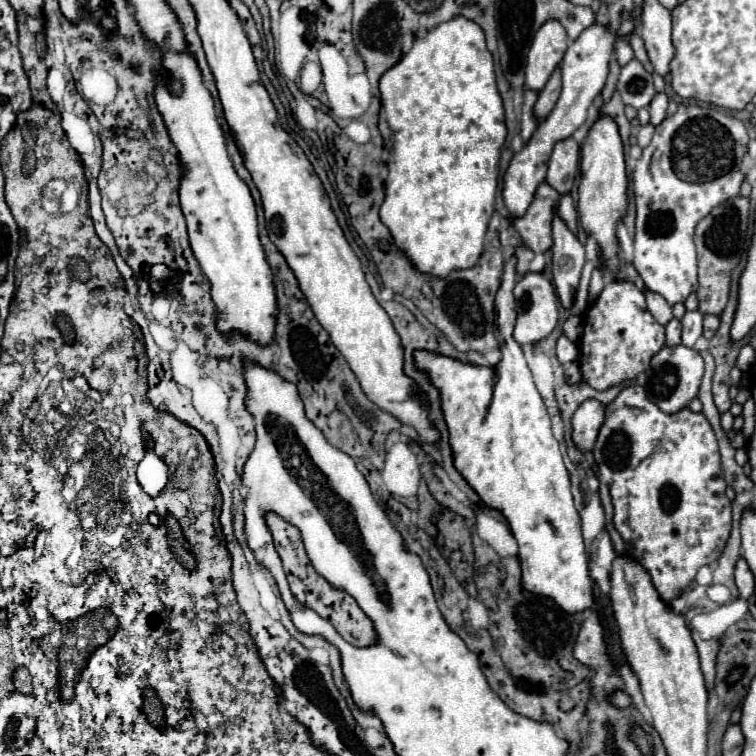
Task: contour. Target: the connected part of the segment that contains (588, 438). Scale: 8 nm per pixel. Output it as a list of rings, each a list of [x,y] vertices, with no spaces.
[[[587,400],[573,414],[573,440],[581,450],[593,450],[601,422],[605,422],[605,404]]]

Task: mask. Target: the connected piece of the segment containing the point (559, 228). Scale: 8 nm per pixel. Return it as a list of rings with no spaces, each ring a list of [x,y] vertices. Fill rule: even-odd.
[[[553,214],[553,284],[557,290],[557,296],[565,310],[571,308],[573,296],[581,278],[581,270],[585,264],[585,248],[577,240],[577,236],[565,226],[565,222],[559,218],[559,214]]]

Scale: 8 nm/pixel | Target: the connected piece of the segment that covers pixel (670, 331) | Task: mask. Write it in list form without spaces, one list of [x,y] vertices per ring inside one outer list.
[[[671,320],[667,326],[665,326],[665,330],[667,330],[667,344],[669,346],[679,346],[681,344],[681,322],[679,320]]]

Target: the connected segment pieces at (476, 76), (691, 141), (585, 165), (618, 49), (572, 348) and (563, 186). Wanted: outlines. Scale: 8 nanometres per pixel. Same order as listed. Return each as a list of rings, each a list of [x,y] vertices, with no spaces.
[[[451,18],[449,22],[441,22],[433,30],[429,30],[423,38],[415,38],[411,50],[401,56],[401,60],[391,66],[379,80],[381,90],[381,118],[379,118],[379,130],[387,138],[389,148],[389,176],[385,180],[385,202],[381,206],[381,222],[391,230],[391,236],[395,244],[407,254],[407,258],[413,262],[413,266],[421,272],[435,274],[439,278],[447,276],[455,268],[471,268],[477,264],[481,252],[483,252],[483,240],[487,232],[489,218],[495,210],[495,190],[497,190],[497,176],[499,176],[499,156],[501,146],[505,142],[507,130],[505,130],[505,116],[503,116],[503,100],[497,92],[495,72],[493,72],[493,56],[487,50],[485,34],[481,26],[469,18]]]
[[[681,104],[679,110],[665,118],[657,128],[655,128],[655,134],[653,134],[653,140],[651,144],[643,150],[643,156],[639,158],[637,162],[637,170],[633,174],[633,192],[635,192],[635,204],[637,204],[637,230],[635,230],[635,252],[633,252],[633,266],[635,270],[639,272],[639,276],[643,278],[645,286],[651,290],[651,292],[657,292],[661,294],[671,306],[677,304],[677,302],[685,302],[685,298],[689,294],[693,294],[697,290],[697,252],[695,252],[695,244],[693,244],[693,232],[695,232],[695,226],[701,218],[705,218],[711,208],[715,208],[717,204],[721,202],[727,202],[729,198],[737,196],[739,194],[739,188],[741,188],[741,182],[745,180],[743,172],[741,172],[741,160],[747,152],[747,144],[749,144],[749,134],[747,134],[747,128],[745,124],[739,120],[739,118],[733,118],[733,116],[727,116],[723,114],[721,110],[717,108],[711,108],[711,106],[697,106],[697,104]]]
[[[601,116],[591,128],[581,146],[579,180],[579,210],[580,226],[591,234],[601,246],[607,272],[619,276],[619,260],[617,260],[617,234],[615,224],[623,218],[627,208],[627,172],[625,172],[625,154],[623,142],[619,136],[617,122],[609,116]]]
[[[619,40],[619,42],[615,44],[615,56],[617,56],[619,66],[625,66],[625,64],[633,58],[633,50],[631,50],[631,46],[629,46],[625,40]]]
[[[560,336],[557,340],[557,358],[561,364],[571,364],[576,362],[579,357],[579,349],[576,343],[566,336]]]
[[[573,138],[557,142],[549,158],[547,184],[553,186],[559,194],[569,194],[577,168],[579,168],[579,144]]]

